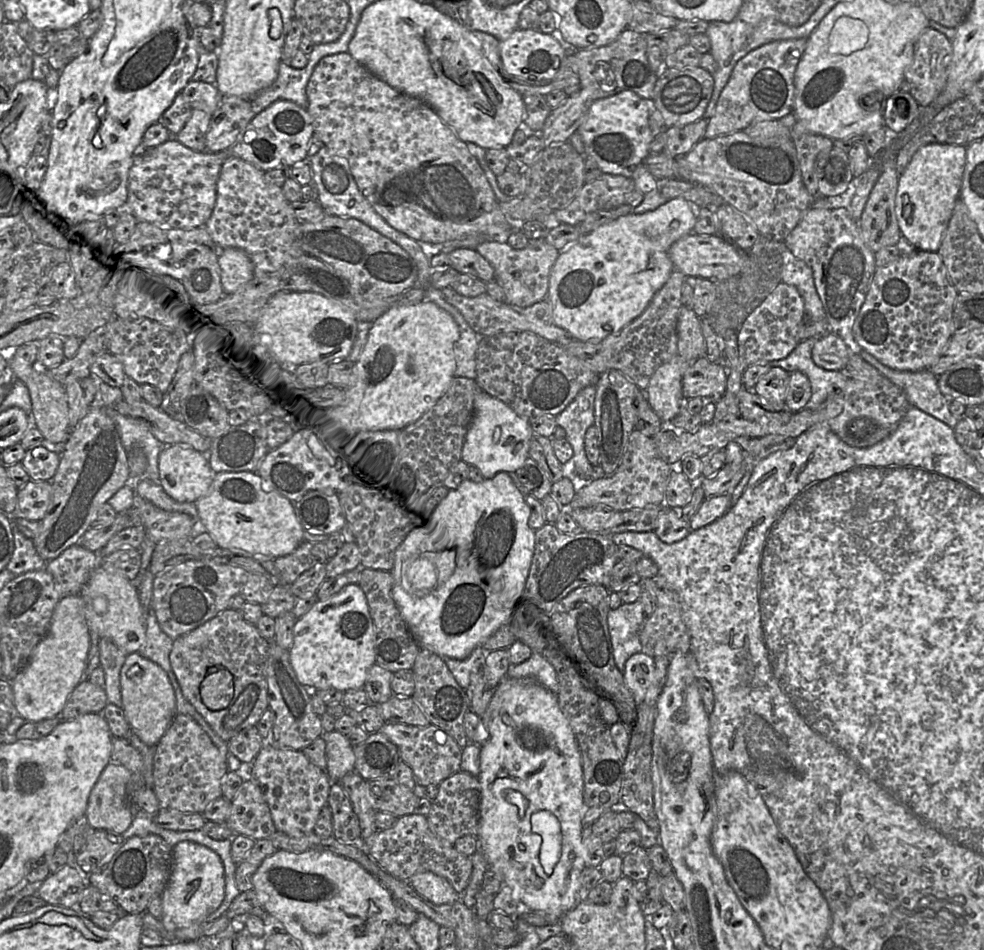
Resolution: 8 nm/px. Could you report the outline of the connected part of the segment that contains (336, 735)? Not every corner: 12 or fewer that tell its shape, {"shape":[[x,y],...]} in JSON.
{"shape":[[323,732],[326,773],[339,782],[355,770],[354,747],[338,732]]}

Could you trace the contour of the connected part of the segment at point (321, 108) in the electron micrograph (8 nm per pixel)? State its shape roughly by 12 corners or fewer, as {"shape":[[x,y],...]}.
{"shape":[[349,53],[306,87],[316,136],[394,229],[433,248],[509,221],[424,102]]}

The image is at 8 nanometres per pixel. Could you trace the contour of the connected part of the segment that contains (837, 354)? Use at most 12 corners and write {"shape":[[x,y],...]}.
{"shape":[[834,333],[812,349],[814,363],[844,370],[851,347]]}

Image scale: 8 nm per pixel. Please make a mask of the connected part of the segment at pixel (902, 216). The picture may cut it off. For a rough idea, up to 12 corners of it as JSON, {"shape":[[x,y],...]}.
{"shape":[[966,145],[919,148],[899,175],[901,234],[937,252]]}

